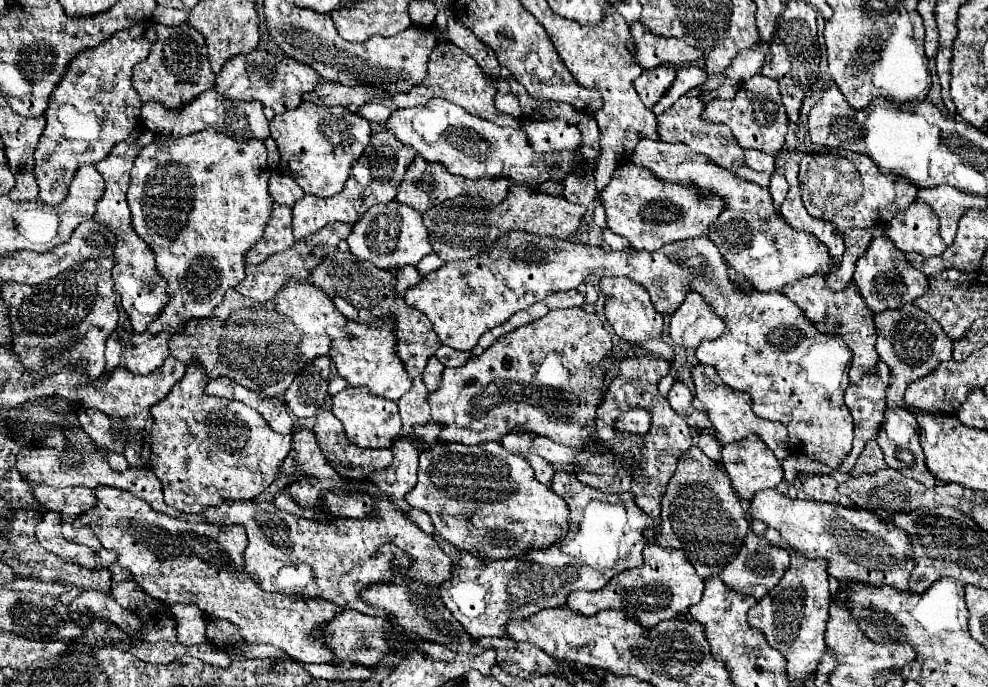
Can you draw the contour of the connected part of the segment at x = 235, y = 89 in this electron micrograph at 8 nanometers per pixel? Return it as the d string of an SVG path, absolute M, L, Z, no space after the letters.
M250 52L232 58L222 72L216 76L216 90L232 100L260 100L266 108L272 108L276 114L284 114L286 110L294 110L302 102L302 94L308 90L316 90L322 84L322 78L308 66L286 58L274 56L268 52Z

